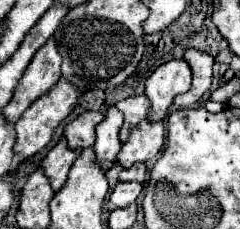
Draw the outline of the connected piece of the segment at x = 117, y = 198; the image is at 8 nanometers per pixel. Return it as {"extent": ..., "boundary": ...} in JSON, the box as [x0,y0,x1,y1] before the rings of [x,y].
{"extent":[109,183,143,207],"boundary":[[[117,183],[111,197],[109,197],[109,201],[115,207],[125,207],[129,203],[135,203],[141,191],[143,191],[141,183]]]}

